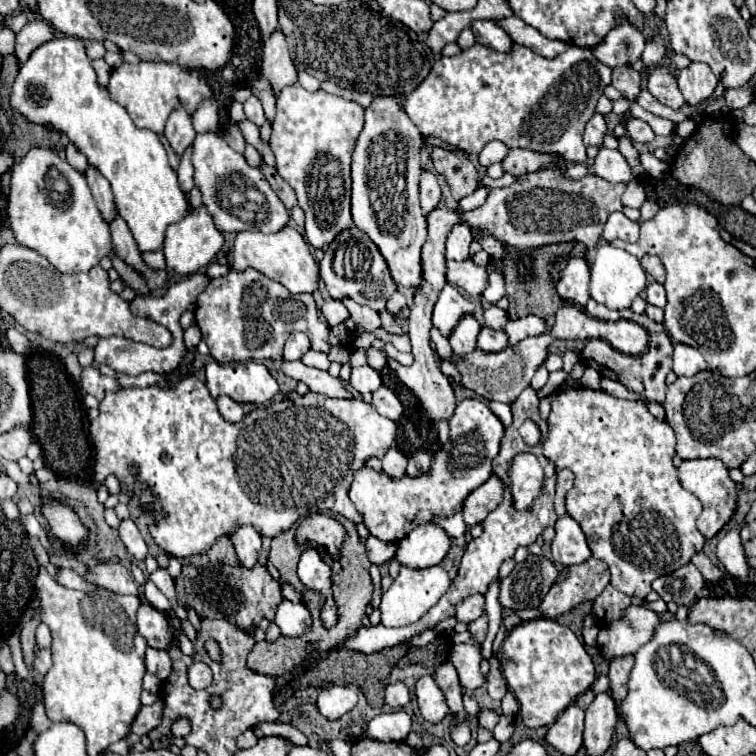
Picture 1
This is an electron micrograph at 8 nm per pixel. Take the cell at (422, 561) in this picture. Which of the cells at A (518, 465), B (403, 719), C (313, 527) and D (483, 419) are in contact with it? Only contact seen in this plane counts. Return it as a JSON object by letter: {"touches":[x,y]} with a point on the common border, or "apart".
{"A":"apart","B":"apart","C":"apart","D":{"touches":[411,530]}}

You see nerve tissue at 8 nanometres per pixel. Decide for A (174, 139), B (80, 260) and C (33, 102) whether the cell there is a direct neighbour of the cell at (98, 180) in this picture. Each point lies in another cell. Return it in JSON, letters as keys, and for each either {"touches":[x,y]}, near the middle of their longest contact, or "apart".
{"A":"apart","B":{"touches":[95,201]},"C":{"touches":[108,184]}}

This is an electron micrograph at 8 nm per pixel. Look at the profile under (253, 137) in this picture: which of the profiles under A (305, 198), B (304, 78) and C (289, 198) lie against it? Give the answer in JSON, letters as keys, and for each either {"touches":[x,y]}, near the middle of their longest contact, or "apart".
{"A":{"touches":[273,154]},"B":"apart","C":{"touches":[268,165]}}

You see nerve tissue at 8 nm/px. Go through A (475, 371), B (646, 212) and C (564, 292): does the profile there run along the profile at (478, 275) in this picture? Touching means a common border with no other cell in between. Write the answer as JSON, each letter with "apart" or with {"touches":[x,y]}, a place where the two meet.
{"A":"apart","B":"apart","C":"apart"}

